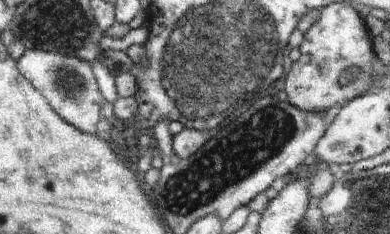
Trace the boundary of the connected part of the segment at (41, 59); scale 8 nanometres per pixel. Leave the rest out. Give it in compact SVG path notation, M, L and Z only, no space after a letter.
M25 49L25 52L16 60L20 73L46 98L50 107L58 113L64 121L80 131L96 134L98 121L102 119L101 109L106 102L96 78L92 73L92 66L86 61L80 61L74 55L45 52L38 49Z

